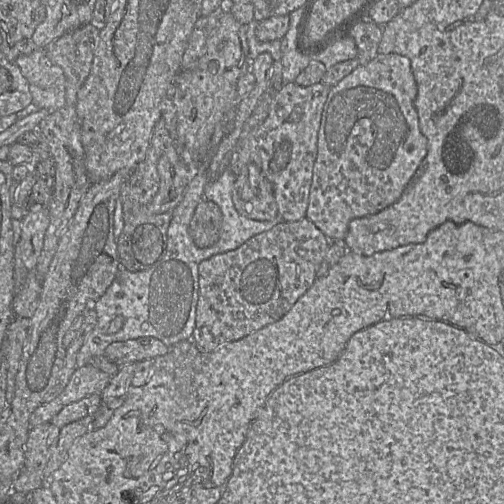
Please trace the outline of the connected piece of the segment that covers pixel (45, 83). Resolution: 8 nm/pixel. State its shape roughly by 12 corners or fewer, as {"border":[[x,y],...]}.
{"border":[[44,49],[14,63],[39,109],[66,105],[66,79]]}

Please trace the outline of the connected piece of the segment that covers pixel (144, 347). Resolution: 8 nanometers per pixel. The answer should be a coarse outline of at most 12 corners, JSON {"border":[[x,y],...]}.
{"border":[[154,337],[111,343],[105,357],[117,366],[156,359],[169,346]]}

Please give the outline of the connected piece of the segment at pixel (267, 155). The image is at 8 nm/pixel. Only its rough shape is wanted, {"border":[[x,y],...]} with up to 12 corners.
{"border":[[284,84],[265,121],[239,138],[228,169],[250,163],[278,216],[306,218],[330,88]]}

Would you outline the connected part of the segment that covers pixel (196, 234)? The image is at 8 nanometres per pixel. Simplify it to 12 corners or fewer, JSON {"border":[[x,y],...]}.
{"border":[[205,198],[197,205],[189,234],[199,248],[220,237],[222,213]]}

